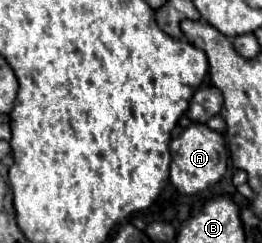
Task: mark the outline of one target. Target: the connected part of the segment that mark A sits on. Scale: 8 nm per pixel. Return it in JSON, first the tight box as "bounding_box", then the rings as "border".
{"bounding_box":[171,123,227,195],"border":[[[193,123],[181,137],[171,141],[171,183],[183,195],[195,195],[215,185],[227,169],[227,147],[221,133],[207,129],[203,123]]]}

